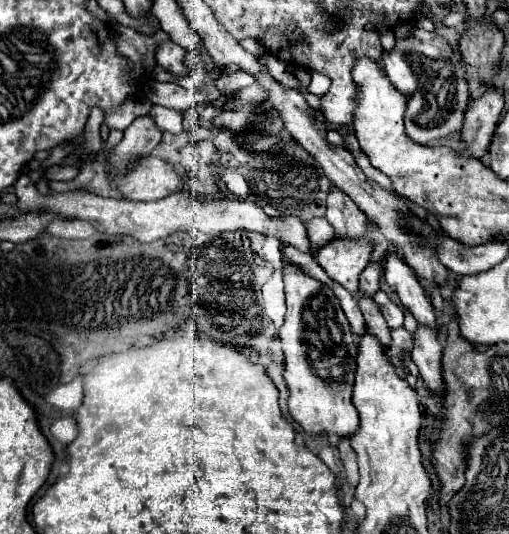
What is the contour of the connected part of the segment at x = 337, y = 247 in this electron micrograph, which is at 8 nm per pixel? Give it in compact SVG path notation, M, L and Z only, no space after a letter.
M334 239L316 253L316 261L332 281L340 283L350 293L356 293L358 277L368 265L370 251L372 245L368 239Z

